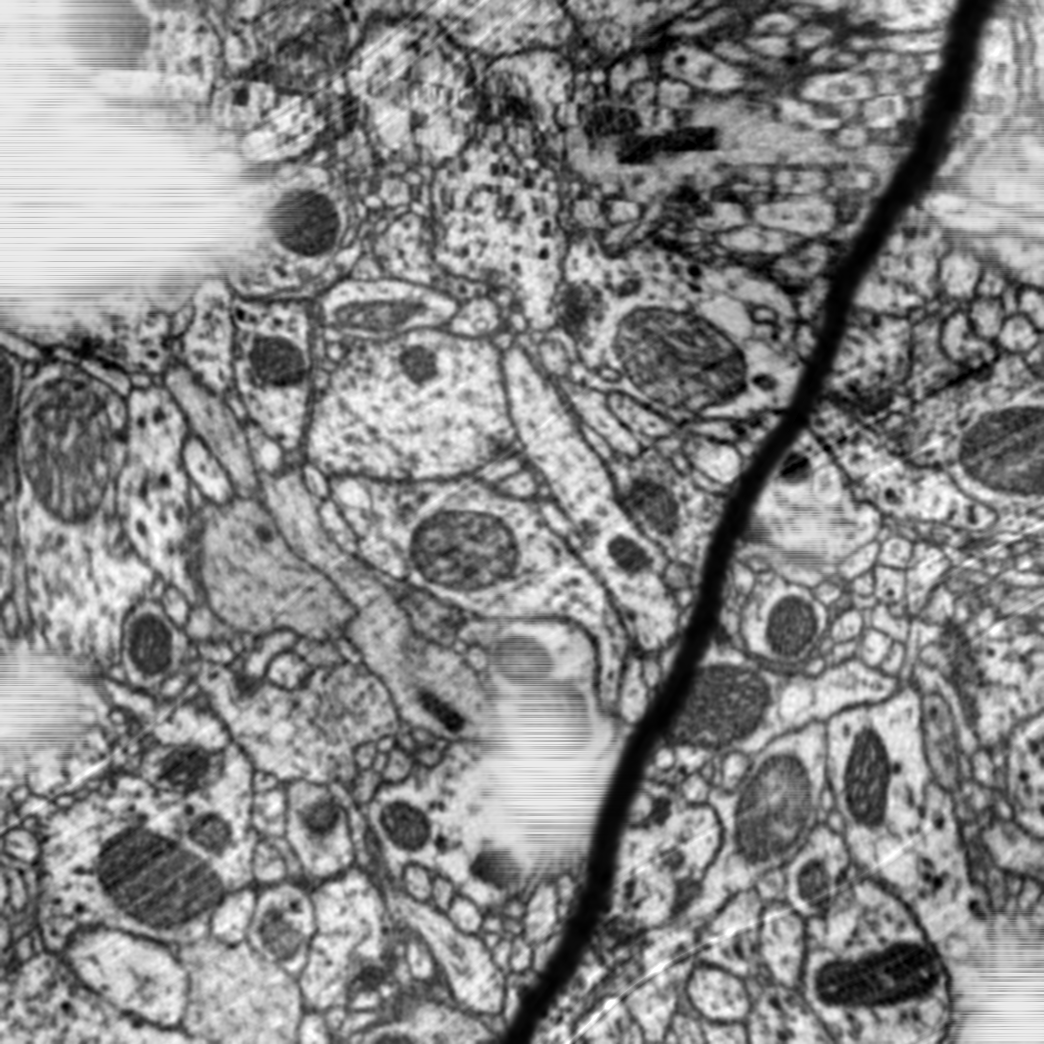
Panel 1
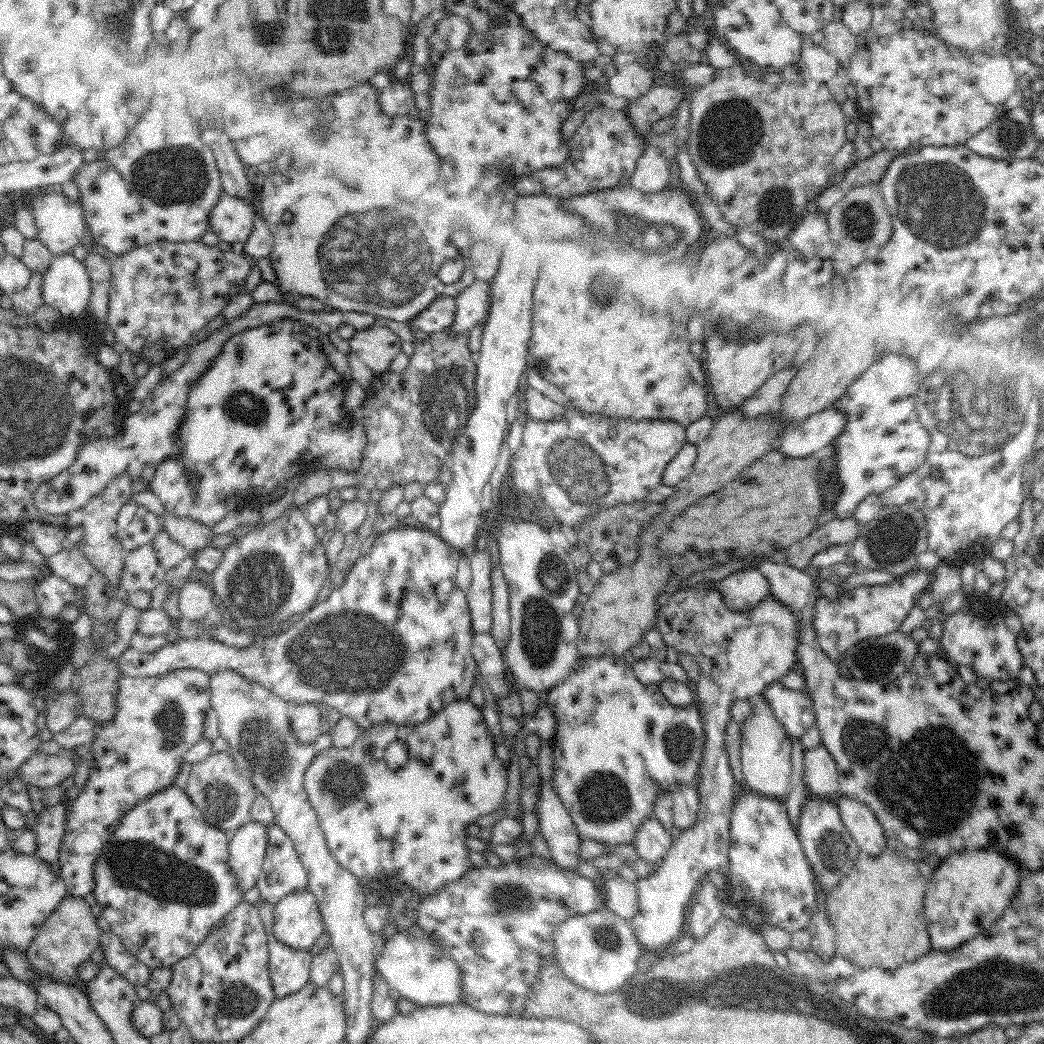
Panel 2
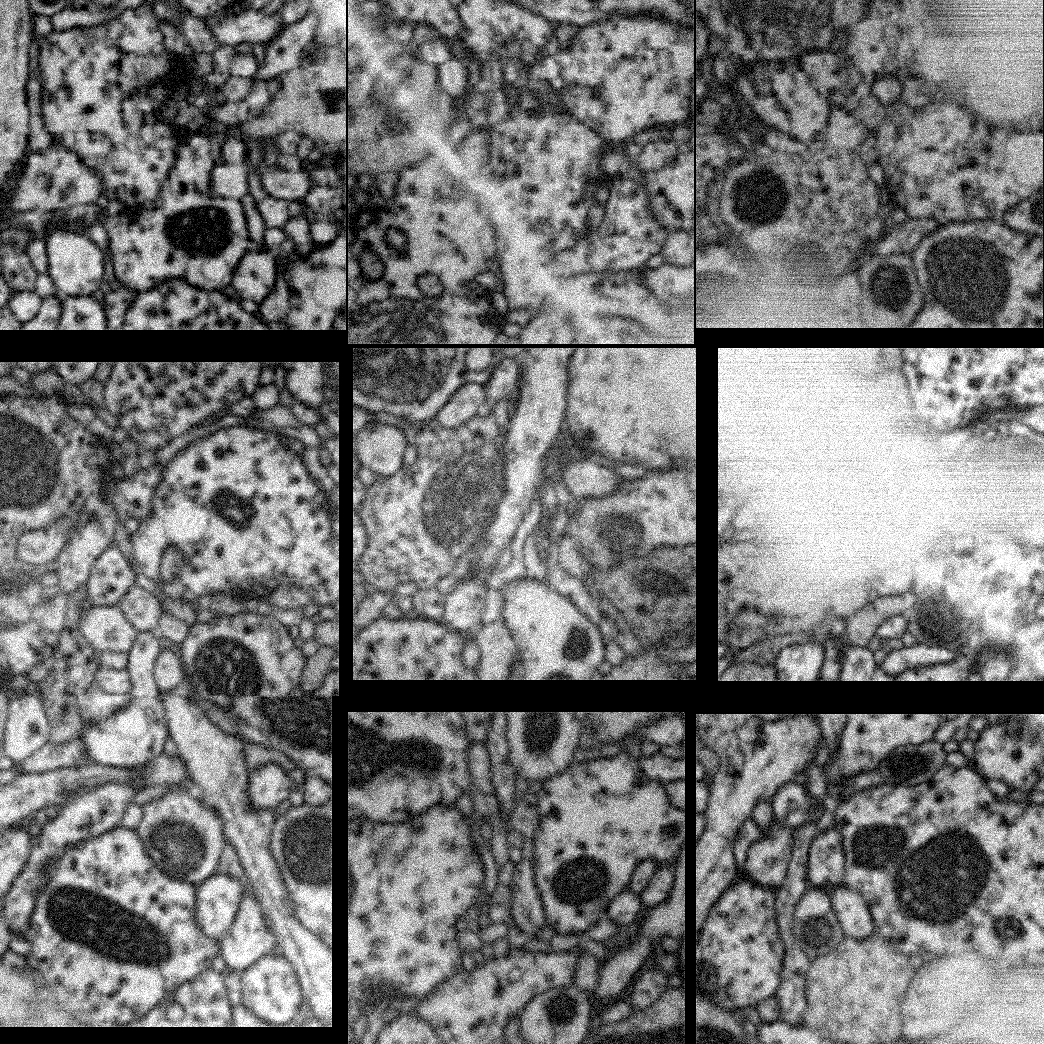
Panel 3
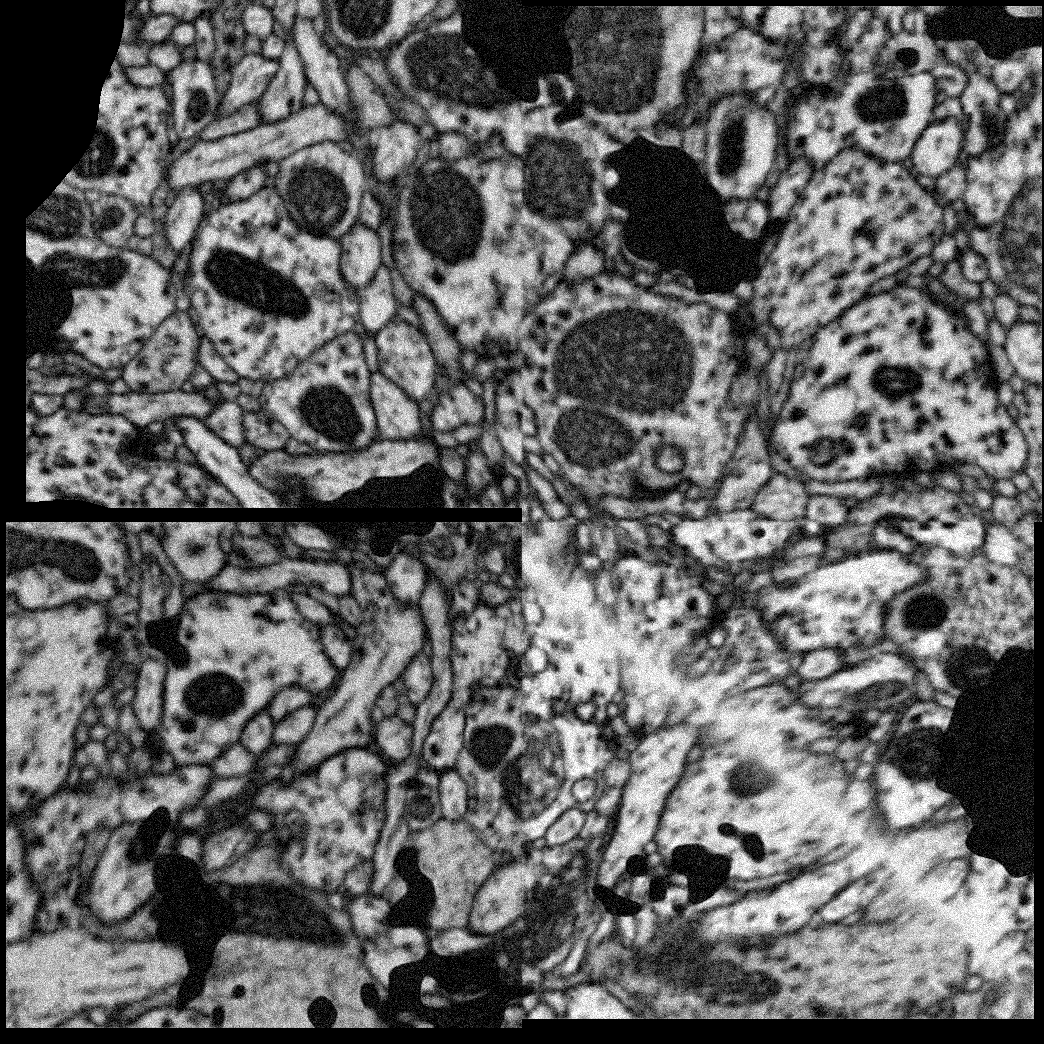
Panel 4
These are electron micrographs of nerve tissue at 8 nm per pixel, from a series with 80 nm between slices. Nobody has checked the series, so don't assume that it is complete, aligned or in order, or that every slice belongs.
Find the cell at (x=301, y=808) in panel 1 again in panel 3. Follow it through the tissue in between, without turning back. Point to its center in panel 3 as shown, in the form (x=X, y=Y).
(x=767, y=861)

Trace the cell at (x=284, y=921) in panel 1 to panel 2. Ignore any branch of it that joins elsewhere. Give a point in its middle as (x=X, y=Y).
(x=824, y=840)

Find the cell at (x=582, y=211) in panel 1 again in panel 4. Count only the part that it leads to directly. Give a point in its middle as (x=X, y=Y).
(x=581, y=589)

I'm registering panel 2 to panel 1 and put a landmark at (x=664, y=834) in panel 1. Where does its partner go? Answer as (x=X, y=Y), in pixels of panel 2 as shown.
(x=363, y=781)

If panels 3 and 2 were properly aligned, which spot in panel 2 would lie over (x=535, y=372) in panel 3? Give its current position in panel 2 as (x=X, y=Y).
(x=506, y=296)

